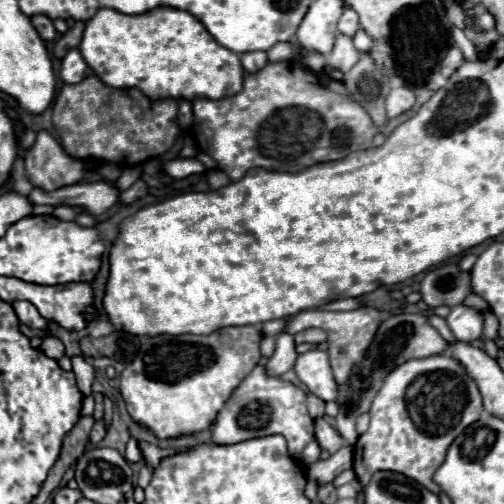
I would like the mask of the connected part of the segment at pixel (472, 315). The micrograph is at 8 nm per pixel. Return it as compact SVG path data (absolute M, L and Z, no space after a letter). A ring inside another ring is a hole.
M463 304L451 308L451 314L447 316L447 324L449 324L453 336L461 342L473 342L473 340L481 338L481 334L483 334L481 312L467 308Z

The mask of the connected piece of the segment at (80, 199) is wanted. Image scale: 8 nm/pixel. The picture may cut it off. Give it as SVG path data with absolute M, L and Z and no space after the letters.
M91 182L91 184L73 184L63 186L55 192L45 192L41 188L33 188L29 200L33 204L51 204L51 206L83 206L91 214L103 214L109 210L119 198L119 190L109 182Z

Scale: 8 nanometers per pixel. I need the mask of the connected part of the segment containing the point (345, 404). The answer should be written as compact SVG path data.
M395 314L381 322L371 346L367 348L363 360L351 368L351 376L347 382L339 384L339 414L335 418L337 432L347 440L347 444L355 444L359 438L359 432L355 428L355 422L361 414L369 412L373 398L377 396L379 388L383 386L383 380L389 372L393 372L397 366L405 364L411 358L427 358L435 354L443 354L447 350L447 342L439 336L439 332L427 322L423 314Z

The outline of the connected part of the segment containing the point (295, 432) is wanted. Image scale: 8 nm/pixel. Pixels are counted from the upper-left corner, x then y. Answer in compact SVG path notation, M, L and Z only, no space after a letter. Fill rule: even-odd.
M257 364L249 376L233 390L231 398L219 412L213 428L213 444L231 446L253 438L281 434L287 440L289 456L299 456L303 448L315 438L313 418L307 412L307 394L291 382L271 376L265 364Z

